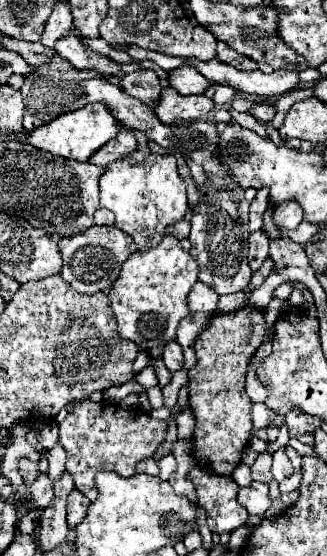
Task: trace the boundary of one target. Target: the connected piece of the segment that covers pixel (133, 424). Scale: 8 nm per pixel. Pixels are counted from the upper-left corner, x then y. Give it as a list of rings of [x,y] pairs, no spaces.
[[[80,400],[72,410],[68,412],[66,420],[60,424],[60,442],[64,444],[66,450],[66,470],[72,474],[76,488],[88,498],[96,500],[94,496],[94,472],[116,472],[118,476],[130,478],[136,474],[136,464],[140,460],[152,458],[154,452],[160,448],[166,436],[166,422],[164,420],[154,420],[142,410],[122,410],[114,402],[92,402],[92,400]]]

